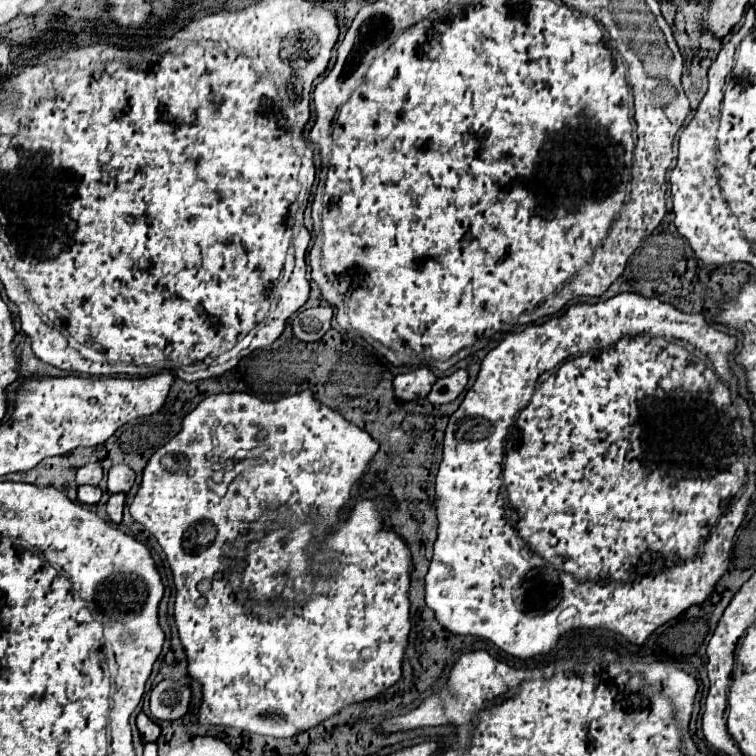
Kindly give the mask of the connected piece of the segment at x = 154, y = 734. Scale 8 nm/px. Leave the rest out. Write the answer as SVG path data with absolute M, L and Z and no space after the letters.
M141 712L137 716L137 728L139 728L139 734L141 734L143 742L157 742L157 738L159 738L159 726L147 714Z

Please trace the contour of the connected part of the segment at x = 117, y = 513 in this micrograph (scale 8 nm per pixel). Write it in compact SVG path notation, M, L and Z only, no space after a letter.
M113 494L113 496L107 500L107 516L109 516L115 524L121 522L123 506L125 506L125 494Z

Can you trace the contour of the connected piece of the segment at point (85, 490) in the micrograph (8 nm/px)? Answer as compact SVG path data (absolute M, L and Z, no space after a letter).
M79 486L77 498L81 504L97 504L101 500L101 488L97 486Z

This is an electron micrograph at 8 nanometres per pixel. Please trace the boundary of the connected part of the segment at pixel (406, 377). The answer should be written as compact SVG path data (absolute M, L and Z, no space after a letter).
M427 366L419 368L419 370L413 370L413 372L407 372L407 374L399 374L393 380L395 398L401 400L401 402L425 398L435 380L437 380L435 374Z

